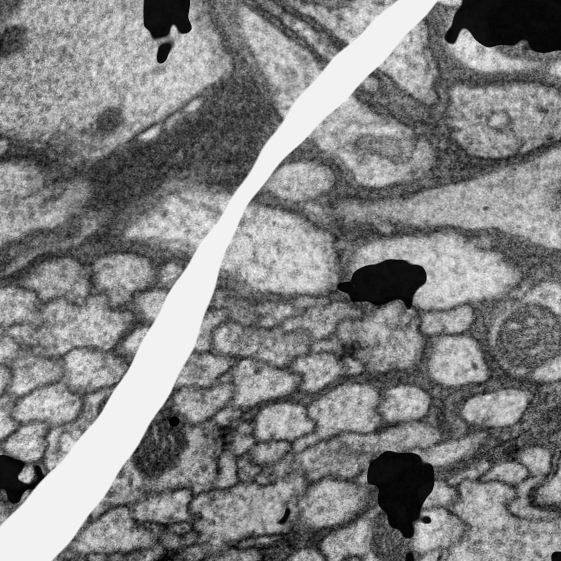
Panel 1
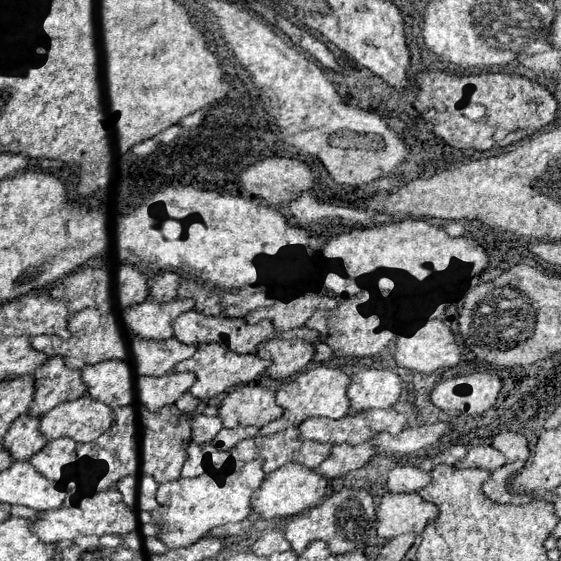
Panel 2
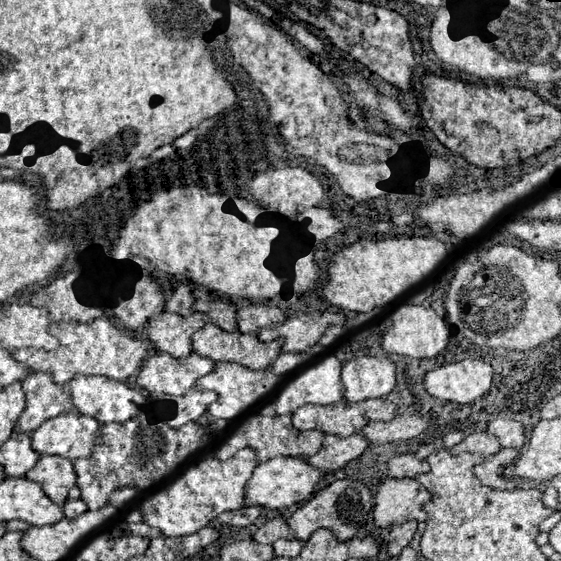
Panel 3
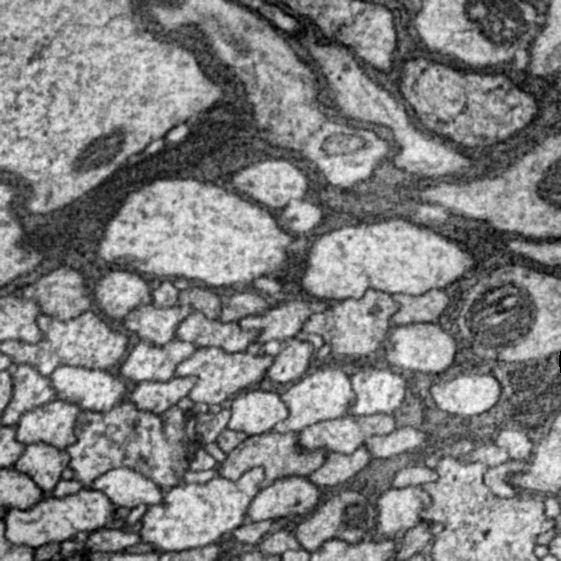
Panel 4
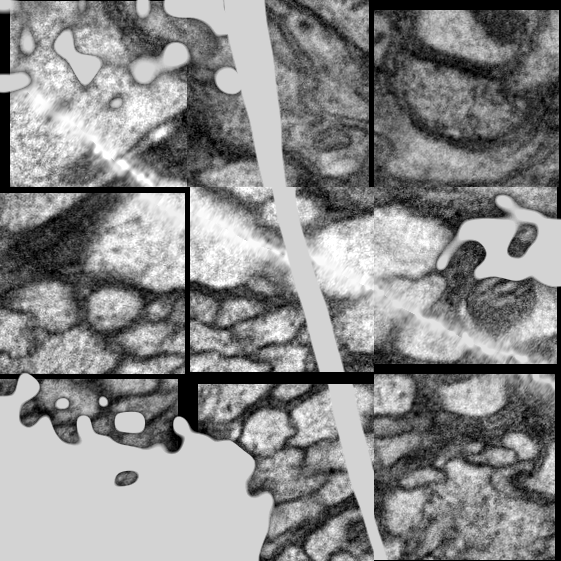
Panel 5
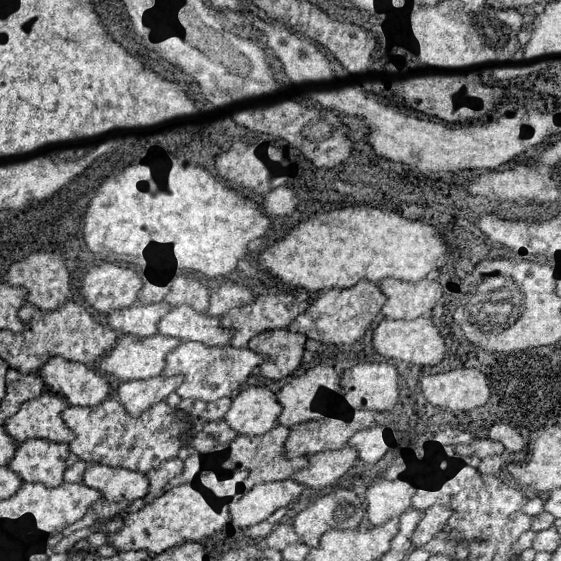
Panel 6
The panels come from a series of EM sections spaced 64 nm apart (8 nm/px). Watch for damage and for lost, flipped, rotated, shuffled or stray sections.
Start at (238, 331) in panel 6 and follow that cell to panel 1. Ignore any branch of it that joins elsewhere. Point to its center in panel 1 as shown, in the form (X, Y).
(323, 322)

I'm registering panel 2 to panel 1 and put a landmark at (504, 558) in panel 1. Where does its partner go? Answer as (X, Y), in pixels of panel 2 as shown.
(482, 545)

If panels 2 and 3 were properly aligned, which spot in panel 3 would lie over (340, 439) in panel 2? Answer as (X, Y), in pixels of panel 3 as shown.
(340, 426)

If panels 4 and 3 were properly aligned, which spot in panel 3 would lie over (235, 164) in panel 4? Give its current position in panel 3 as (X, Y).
(240, 171)

